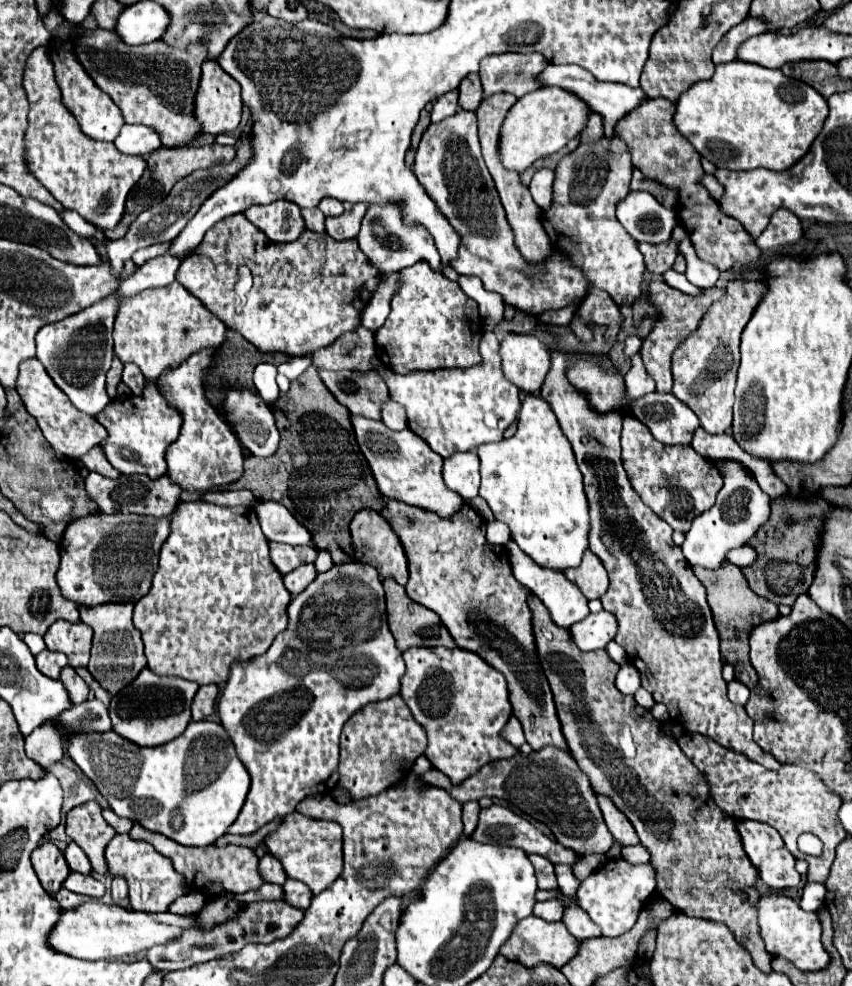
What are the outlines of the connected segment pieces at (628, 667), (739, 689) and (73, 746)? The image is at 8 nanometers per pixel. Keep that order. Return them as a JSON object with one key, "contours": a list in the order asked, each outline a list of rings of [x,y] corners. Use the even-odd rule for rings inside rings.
{"contours":[[[[625,663],[625,665],[619,669],[617,677],[615,677],[615,685],[617,685],[617,689],[619,689],[621,693],[633,695],[633,693],[641,687],[641,675],[639,675],[637,667],[635,667],[633,663]]],[[[733,679],[729,683],[729,699],[735,705],[745,705],[747,699],[749,699],[749,689],[743,683],[739,683],[737,679]]],[[[205,719],[205,721],[191,721],[183,735],[179,735],[179,737],[175,737],[171,743],[167,743],[167,745],[163,745],[163,747],[155,747],[155,749],[153,749],[153,747],[151,747],[151,749],[149,749],[149,747],[139,747],[139,745],[123,739],[123,737],[121,737],[119,733],[115,733],[115,731],[105,731],[105,733],[95,733],[95,731],[93,731],[93,733],[69,733],[69,735],[67,735],[67,753],[69,753],[71,759],[79,765],[79,769],[95,783],[95,787],[99,789],[99,793],[109,801],[111,809],[115,809],[117,815],[123,815],[123,817],[139,823],[141,827],[145,827],[145,829],[149,829],[149,831],[157,831],[157,833],[167,835],[169,839],[173,839],[173,841],[177,841],[177,843],[181,843],[181,845],[189,845],[189,847],[213,845],[221,835],[225,835],[225,831],[229,829],[229,825],[237,819],[237,815],[239,815],[239,811],[241,811],[241,807],[243,807],[243,803],[245,803],[245,797],[247,797],[247,793],[249,793],[249,779],[251,779],[251,777],[249,777],[245,765],[241,763],[241,759],[237,757],[235,745],[233,745],[229,733],[223,729],[221,723],[209,721],[209,719]]]]}

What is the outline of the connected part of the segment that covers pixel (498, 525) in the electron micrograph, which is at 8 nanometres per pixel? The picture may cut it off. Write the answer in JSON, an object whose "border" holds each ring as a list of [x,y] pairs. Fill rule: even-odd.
{"border":[[[501,521],[489,523],[489,527],[487,527],[487,541],[489,543],[493,543],[493,545],[505,545],[509,539],[511,539],[511,533],[509,533],[509,529],[507,529],[505,523],[501,523]]]}

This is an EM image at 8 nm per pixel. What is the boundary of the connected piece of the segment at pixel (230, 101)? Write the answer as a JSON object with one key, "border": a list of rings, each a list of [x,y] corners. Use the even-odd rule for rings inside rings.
{"border":[[[205,61],[203,63],[203,75],[199,83],[199,91],[195,97],[195,117],[203,127],[203,133],[209,135],[219,135],[227,131],[235,131],[239,121],[241,121],[241,87],[227,75],[215,61]]]}

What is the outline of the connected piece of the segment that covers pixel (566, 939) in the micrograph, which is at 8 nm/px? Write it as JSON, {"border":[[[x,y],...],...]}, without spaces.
{"border":[[[535,915],[523,919],[517,923],[511,939],[501,947],[501,953],[511,959],[511,961],[517,961],[521,963],[523,967],[535,967],[539,963],[549,963],[553,965],[555,969],[561,969],[563,965],[567,965],[579,951],[579,939],[575,939],[563,921],[557,921],[557,923],[547,923]]]}

